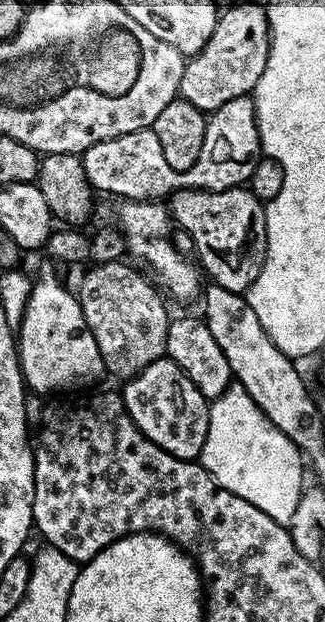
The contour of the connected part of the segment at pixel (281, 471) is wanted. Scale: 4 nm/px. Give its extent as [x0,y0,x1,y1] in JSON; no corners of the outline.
[200,381,304,525]

